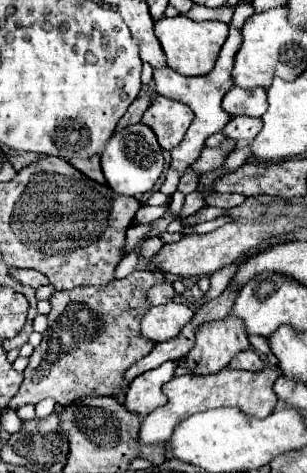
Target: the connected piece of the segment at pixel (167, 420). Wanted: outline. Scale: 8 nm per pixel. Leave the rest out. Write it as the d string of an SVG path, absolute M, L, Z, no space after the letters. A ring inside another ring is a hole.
M224 369L222 373L216 373L210 377L198 377L194 373L172 377L172 381L162 387L162 393L168 397L168 405L152 411L150 415L146 415L142 419L138 441L140 441L140 445L162 445L162 447L166 447L166 443L172 437L172 431L176 429L176 425L180 421L188 419L194 413L216 409L216 407L234 407L234 409L238 409L250 417L258 417L258 419L268 417L278 403L278 397L272 389L278 375L280 375L278 369L264 369L258 373Z

